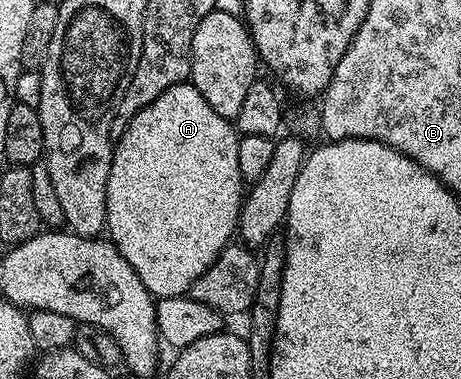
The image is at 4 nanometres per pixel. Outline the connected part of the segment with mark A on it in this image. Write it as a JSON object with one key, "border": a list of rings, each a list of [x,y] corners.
{"border":[[[188,81],[165,89],[157,101],[145,105],[145,109],[130,119],[125,133],[114,144],[107,182],[105,231],[121,257],[133,265],[151,295],[159,299],[186,296],[193,281],[197,281],[232,242],[245,198],[241,169],[237,169],[240,138],[232,120],[216,113]]]}

